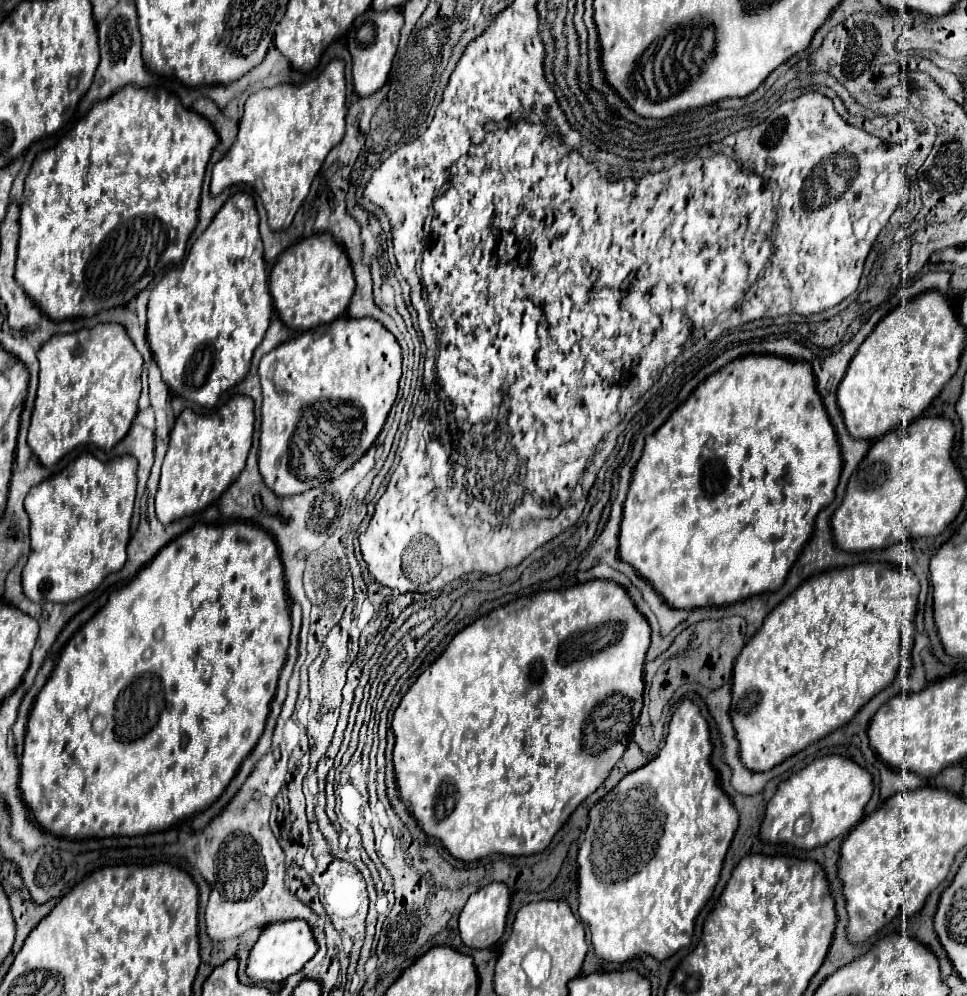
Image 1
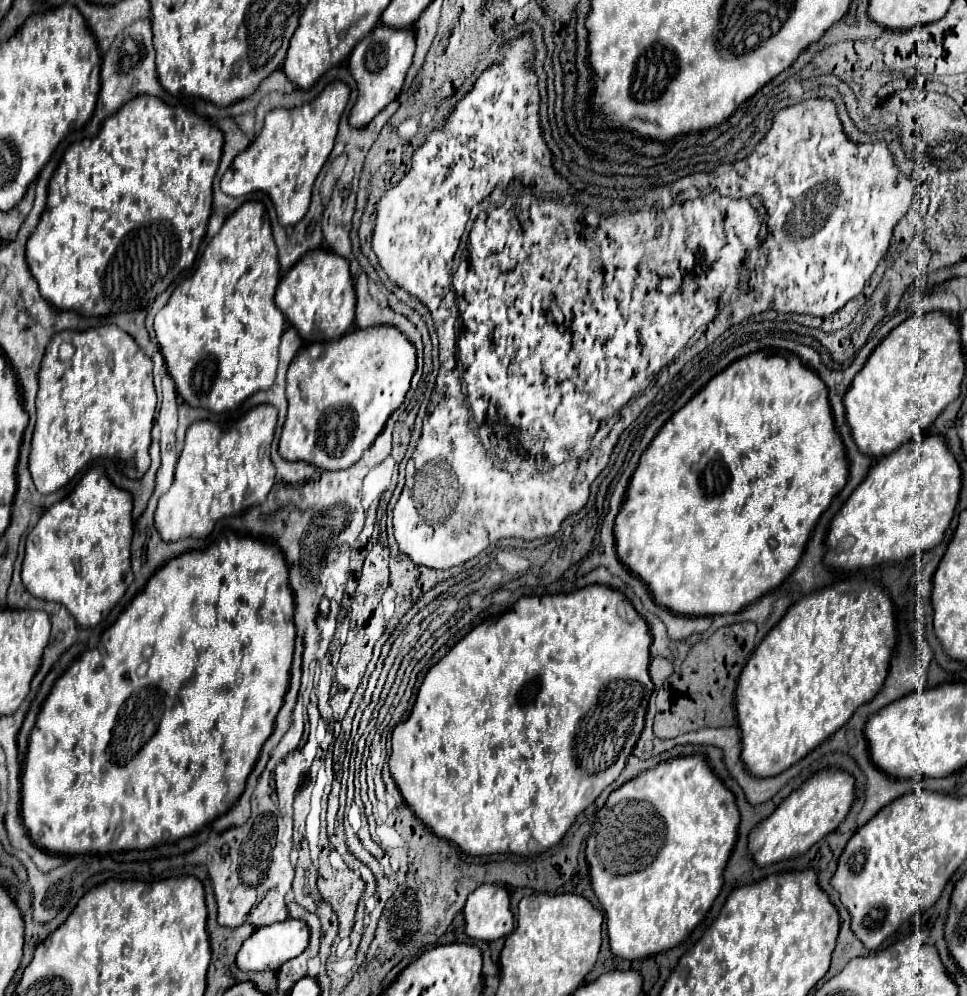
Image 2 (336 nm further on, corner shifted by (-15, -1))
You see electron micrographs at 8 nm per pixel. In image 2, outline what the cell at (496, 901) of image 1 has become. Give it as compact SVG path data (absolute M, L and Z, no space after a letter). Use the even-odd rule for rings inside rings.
M501 883L481 885L475 889L465 903L463 915L465 933L481 941L507 937L515 927L515 919L509 909L509 889Z

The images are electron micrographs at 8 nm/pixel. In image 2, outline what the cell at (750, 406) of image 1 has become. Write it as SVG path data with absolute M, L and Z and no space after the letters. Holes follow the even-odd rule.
M771 349L755 351L743 359L733 361L727 369L715 375L683 409L679 409L657 433L651 441L647 451L641 455L639 467L635 469L623 509L619 511L615 523L615 537L617 537L617 555L619 559L643 579L643 583L651 589L655 601L677 615L697 617L697 615L733 615L745 609L749 603L761 599L771 589L779 587L799 563L803 549L817 525L821 513L831 505L833 497L845 487L849 475L849 463L845 455L845 447L841 437L835 431L833 413L827 401L827 387L819 381L819 375L803 365L799 357L791 351L777 351L775 355Z

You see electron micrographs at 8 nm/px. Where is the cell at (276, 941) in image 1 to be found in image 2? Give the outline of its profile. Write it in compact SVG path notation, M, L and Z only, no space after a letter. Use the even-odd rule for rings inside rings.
M287 919L283 923L275 923L269 927L259 927L253 931L253 935L243 943L243 947L237 953L237 967L241 971L277 971L283 963L289 959L299 957L309 945L309 927L303 921Z

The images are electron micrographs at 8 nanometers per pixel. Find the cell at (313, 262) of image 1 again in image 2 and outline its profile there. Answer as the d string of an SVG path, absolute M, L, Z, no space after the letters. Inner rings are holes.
M315 249L305 253L281 279L275 295L275 305L283 311L289 323L299 329L303 339L319 343L339 339L353 325L357 307L349 263L329 249Z

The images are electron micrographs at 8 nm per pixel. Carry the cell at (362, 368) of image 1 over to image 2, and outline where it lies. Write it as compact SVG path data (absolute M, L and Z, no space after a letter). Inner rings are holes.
M391 325L355 329L337 341L305 345L287 371L289 411L279 439L283 459L305 461L325 471L341 471L355 465L383 431L387 419L401 407L417 369L415 345Z

